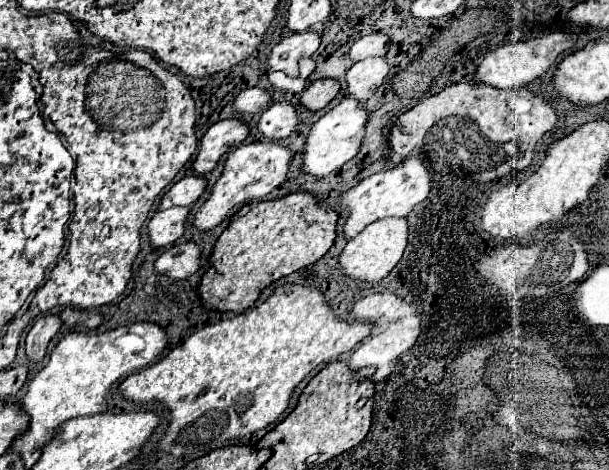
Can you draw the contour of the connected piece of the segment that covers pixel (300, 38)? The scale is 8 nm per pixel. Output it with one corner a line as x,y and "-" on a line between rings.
300,32
288,38
282,38
268,56
270,70
282,70
290,76
298,74
298,60
312,56
320,46
320,36
316,32

